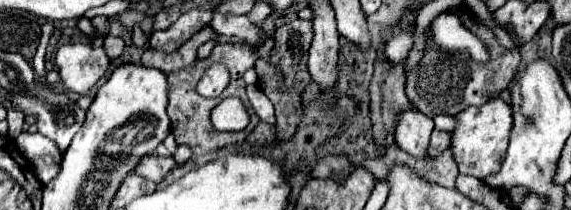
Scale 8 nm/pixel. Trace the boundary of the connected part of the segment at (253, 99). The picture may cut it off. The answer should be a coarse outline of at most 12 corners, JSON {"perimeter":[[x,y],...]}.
{"perimeter":[[259,86],[245,88],[255,114],[275,124],[273,104]]}

